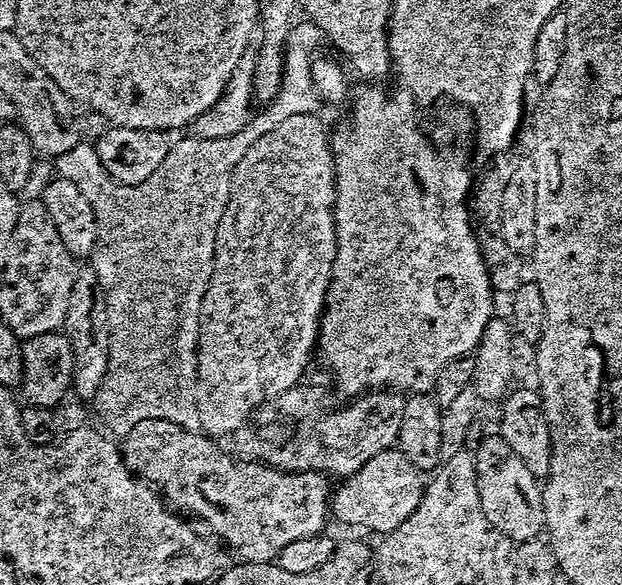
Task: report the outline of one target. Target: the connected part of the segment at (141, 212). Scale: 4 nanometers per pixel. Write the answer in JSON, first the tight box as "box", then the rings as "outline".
{"box":[53,21,325,435],"outline":[[[296,21],[287,34],[283,60],[283,83],[277,92],[277,96],[263,109],[260,109],[263,111],[260,114],[258,111],[252,117],[251,123],[241,132],[237,132],[237,136],[225,136],[225,140],[201,140],[200,138],[184,136],[180,142],[176,141],[172,145],[171,151],[165,156],[165,160],[161,160],[161,168],[157,168],[157,172],[153,172],[153,176],[149,176],[149,180],[145,180],[136,186],[120,186],[118,182],[114,182],[105,172],[94,145],[82,140],[76,141],[75,146],[69,148],[69,152],[60,154],[54,159],[53,166],[58,177],[73,180],[73,184],[77,184],[77,188],[81,188],[85,200],[89,200],[89,204],[93,206],[93,212],[97,216],[97,224],[99,225],[99,238],[95,241],[95,253],[93,255],[93,263],[95,262],[93,272],[99,277],[99,283],[102,284],[105,296],[108,298],[108,307],[110,308],[108,318],[111,322],[112,345],[109,352],[111,366],[105,372],[105,380],[99,389],[97,405],[99,405],[99,414],[103,417],[104,424],[112,430],[112,432],[110,431],[112,435],[128,434],[133,428],[133,424],[141,424],[141,420],[169,420],[173,424],[179,424],[181,428],[199,430],[199,413],[197,412],[194,393],[192,393],[195,384],[195,352],[199,348],[199,309],[201,308],[201,300],[205,296],[205,288],[211,279],[211,269],[215,259],[215,233],[217,232],[217,224],[225,212],[225,204],[229,200],[229,188],[231,187],[231,177],[235,171],[235,166],[241,164],[241,156],[245,156],[245,152],[249,152],[251,145],[261,136],[265,136],[265,132],[273,132],[273,128],[277,128],[277,124],[282,124],[284,120],[289,120],[289,116],[313,114],[320,109],[318,106],[321,106],[321,99],[313,84],[311,63],[317,54],[315,49],[321,44],[324,45],[325,35],[323,29],[315,22],[302,21]]]}

